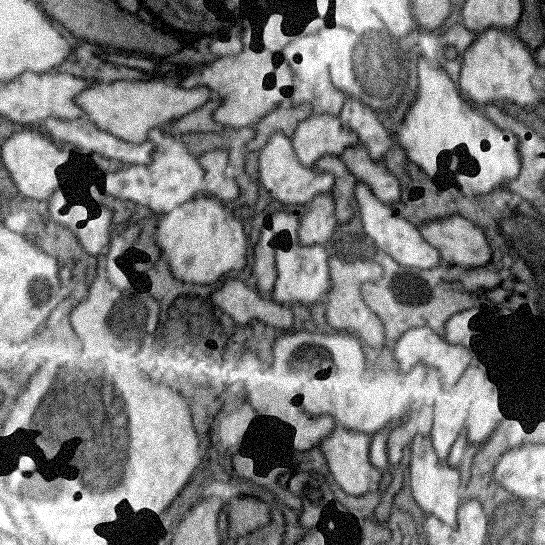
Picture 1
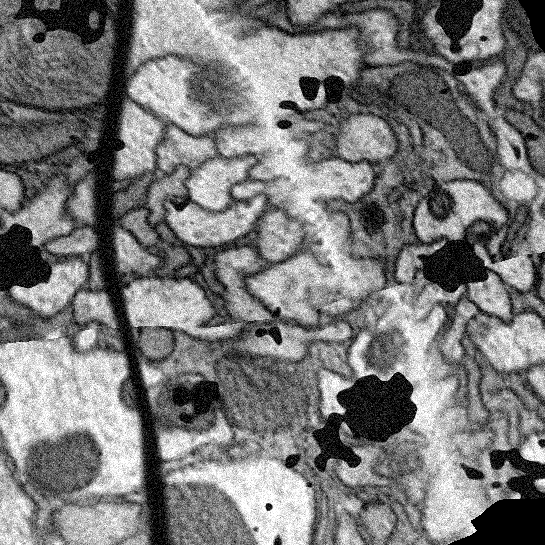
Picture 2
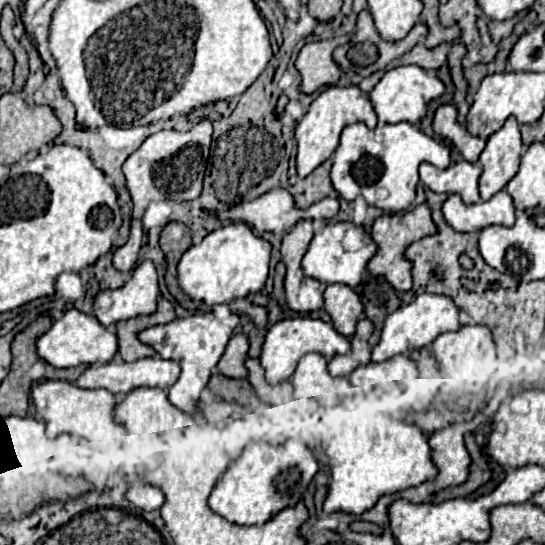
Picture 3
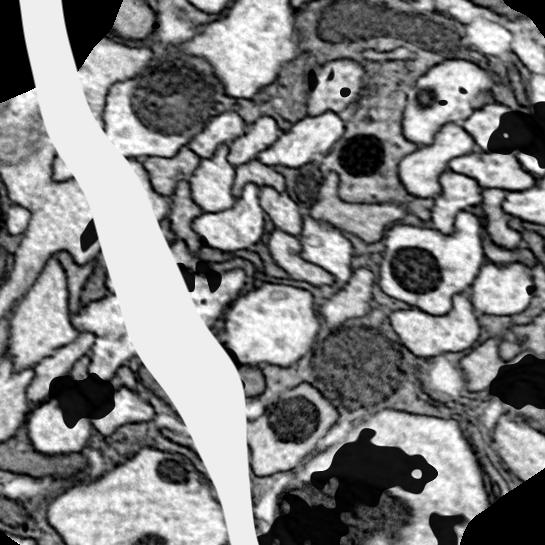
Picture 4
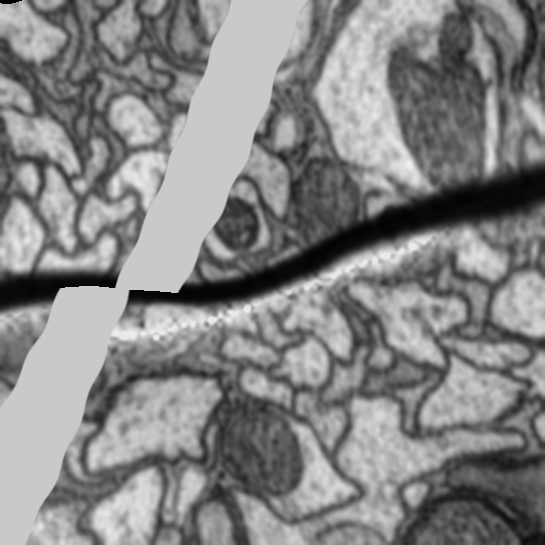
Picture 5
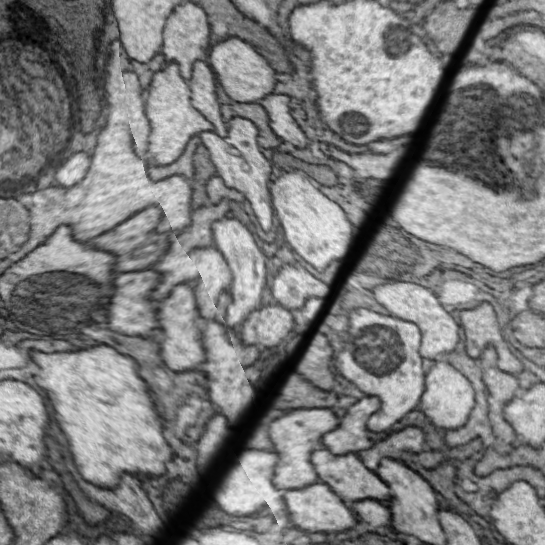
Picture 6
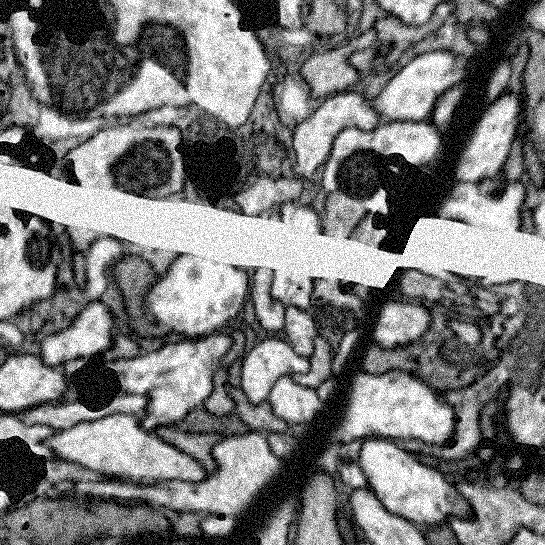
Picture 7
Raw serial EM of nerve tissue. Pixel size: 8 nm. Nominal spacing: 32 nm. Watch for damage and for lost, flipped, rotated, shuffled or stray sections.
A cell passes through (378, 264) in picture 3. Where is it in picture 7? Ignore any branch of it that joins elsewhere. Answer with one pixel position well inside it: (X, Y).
(342, 210)

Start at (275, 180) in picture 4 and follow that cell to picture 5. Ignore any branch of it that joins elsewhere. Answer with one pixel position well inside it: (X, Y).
(272, 332)

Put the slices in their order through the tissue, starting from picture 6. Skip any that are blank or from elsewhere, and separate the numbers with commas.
6, 5, 4, 7, 1, 2, 3

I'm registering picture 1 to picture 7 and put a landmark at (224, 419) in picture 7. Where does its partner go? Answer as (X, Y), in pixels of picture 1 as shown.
(222, 145)

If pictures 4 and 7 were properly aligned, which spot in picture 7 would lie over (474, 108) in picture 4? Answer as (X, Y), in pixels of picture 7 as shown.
(479, 185)

